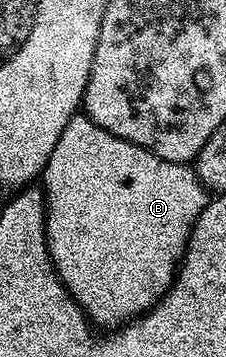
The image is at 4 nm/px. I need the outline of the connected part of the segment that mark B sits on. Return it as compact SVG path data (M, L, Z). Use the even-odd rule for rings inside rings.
M77 114L70 118L70 122L66 122L66 130L62 130L62 138L58 138L58 142L54 146L54 154L50 154L50 162L46 162L46 166L44 167L44 171L42 173L42 181L44 180L44 184L42 183L42 191L44 193L44 205L48 207L46 210L46 242L48 243L48 249L50 250L50 258L54 262L54 266L56 267L56 272L60 276L61 282L67 286L69 294L74 298L74 302L78 302L78 306L84 309L89 321L97 329L100 330L116 330L121 326L128 323L130 320L137 319L144 315L144 313L149 312L154 305L159 302L167 293L168 287L176 282L176 273L180 266L180 261L184 258L184 252L188 249L188 239L190 238L190 234L192 233L192 227L194 226L194 222L198 218L198 214L202 214L202 210L208 204L210 199L210 193L207 188L205 188L204 183L196 177L195 167L189 166L187 164L175 164L174 162L166 162L162 158L158 158L153 154L150 150L146 150L142 146L138 146L134 142L126 142L122 138L118 138L114 134L110 134L106 130L102 130L102 126L98 126L94 123L94 121L89 118L89 116L83 114Z

